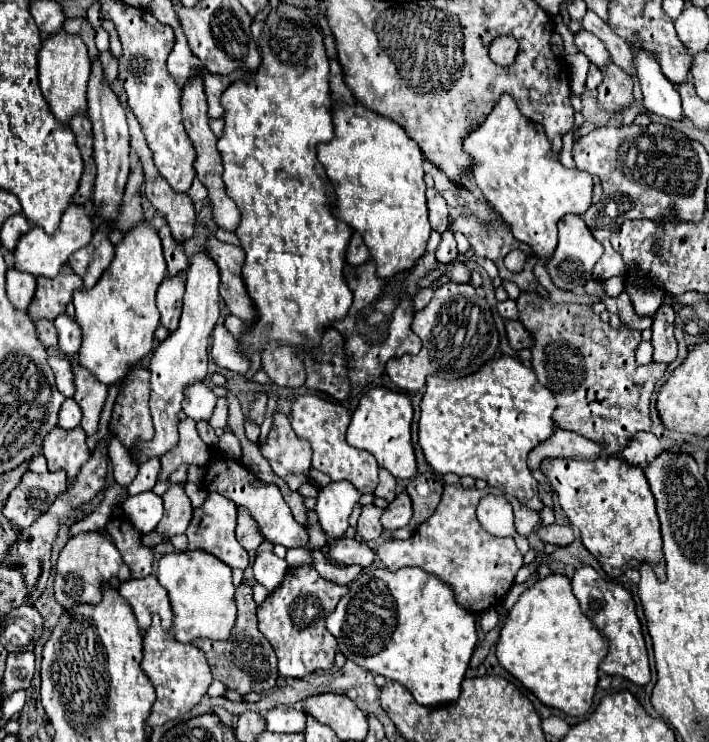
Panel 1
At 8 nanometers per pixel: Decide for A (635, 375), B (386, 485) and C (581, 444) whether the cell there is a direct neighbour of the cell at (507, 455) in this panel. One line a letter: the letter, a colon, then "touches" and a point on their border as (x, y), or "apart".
A: touches (550, 391)
B: apart
C: touches (534, 448)

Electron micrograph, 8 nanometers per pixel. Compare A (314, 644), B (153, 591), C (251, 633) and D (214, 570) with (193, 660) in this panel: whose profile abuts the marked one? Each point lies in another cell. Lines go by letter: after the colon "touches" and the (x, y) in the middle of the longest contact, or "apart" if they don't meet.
A: apart
B: touches (159, 620)
C: touches (205, 658)
D: touches (178, 639)

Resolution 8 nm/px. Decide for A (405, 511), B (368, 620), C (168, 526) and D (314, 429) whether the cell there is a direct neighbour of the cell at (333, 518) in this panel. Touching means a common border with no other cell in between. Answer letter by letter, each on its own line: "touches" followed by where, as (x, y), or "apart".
A: apart
B: apart
C: apart
D: touches (350, 483)

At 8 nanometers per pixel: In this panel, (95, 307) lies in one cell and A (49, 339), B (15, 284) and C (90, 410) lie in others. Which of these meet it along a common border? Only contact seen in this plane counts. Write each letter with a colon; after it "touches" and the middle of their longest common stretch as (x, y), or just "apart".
A: apart
B: apart
C: touches (91, 372)

